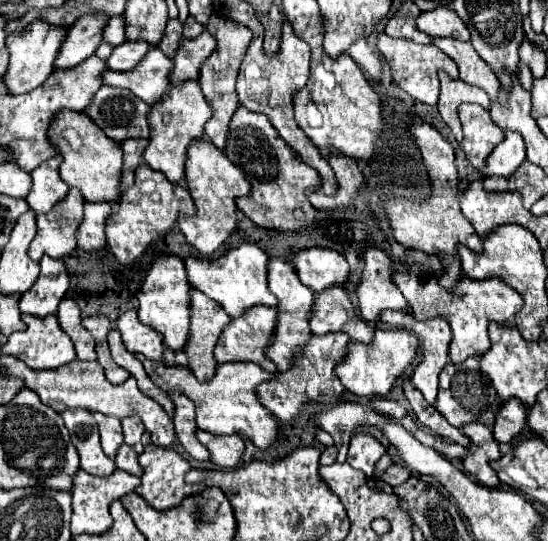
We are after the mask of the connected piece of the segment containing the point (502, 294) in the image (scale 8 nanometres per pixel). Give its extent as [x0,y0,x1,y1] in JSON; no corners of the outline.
[391,248,523,364]

